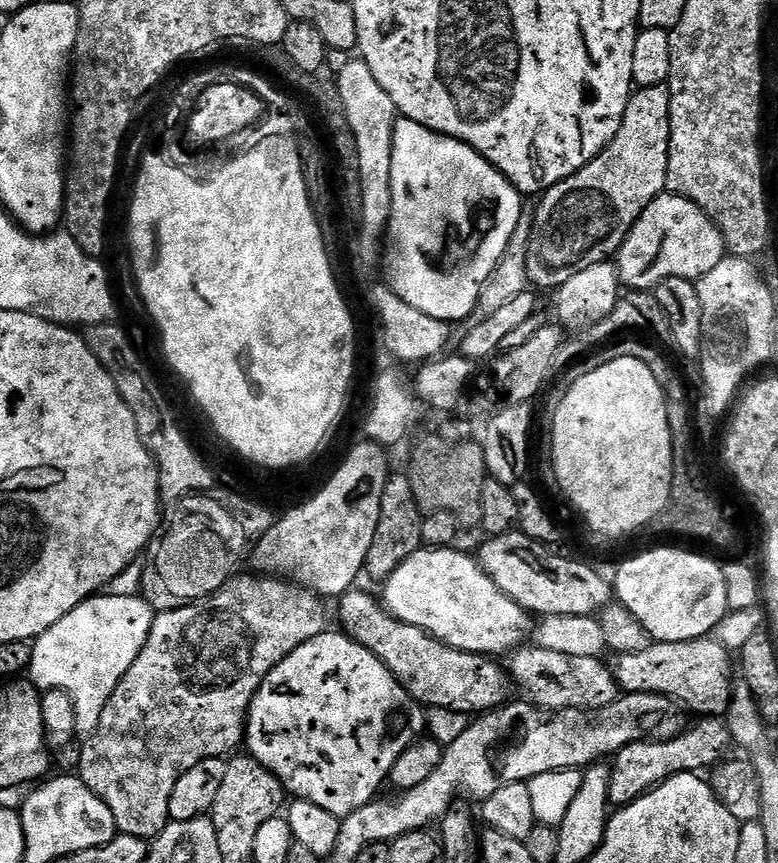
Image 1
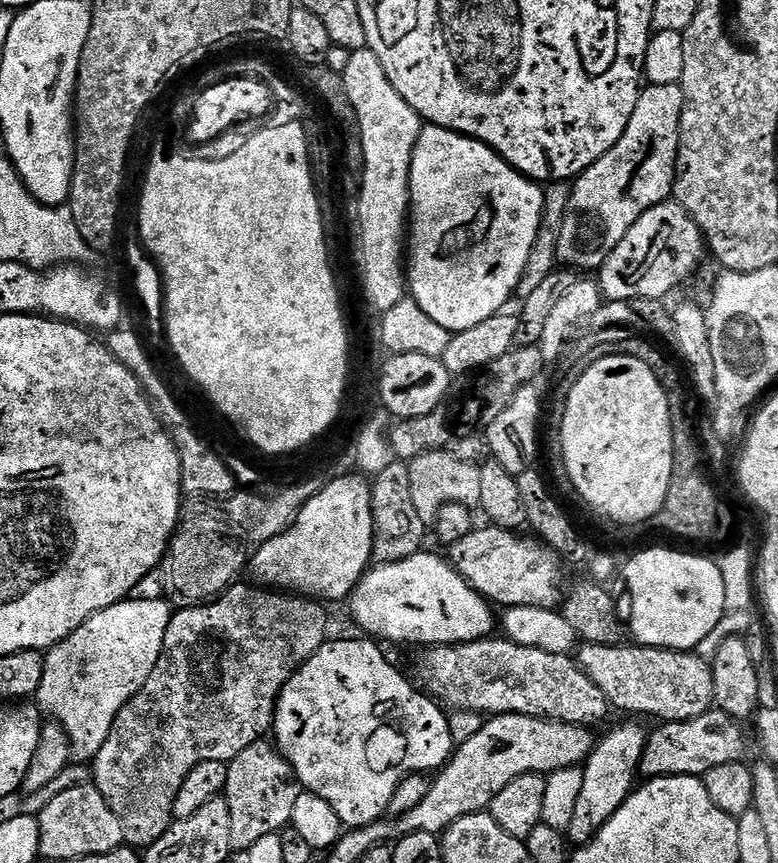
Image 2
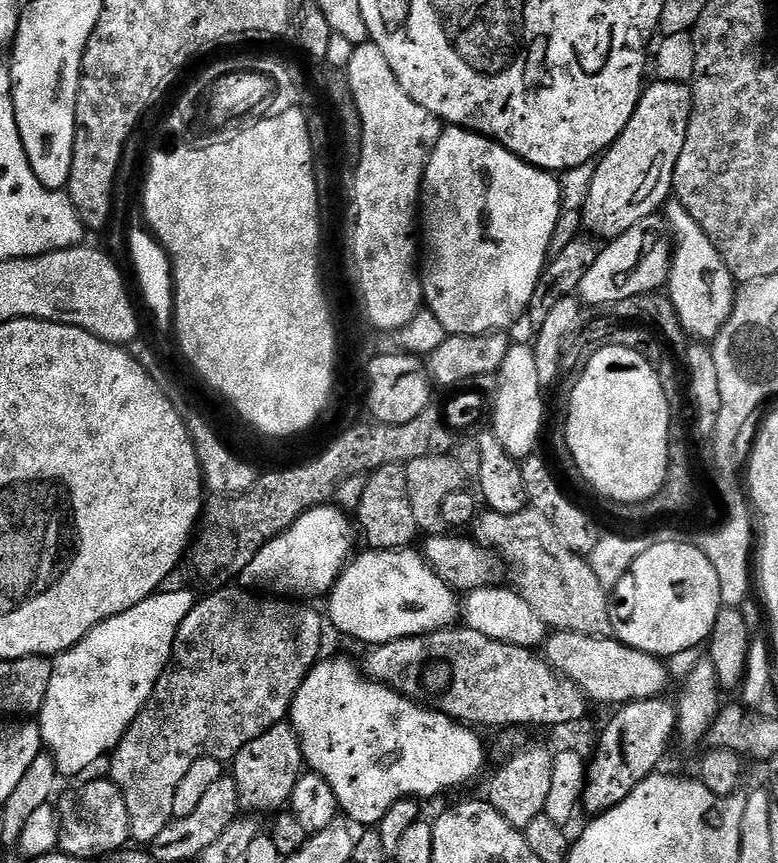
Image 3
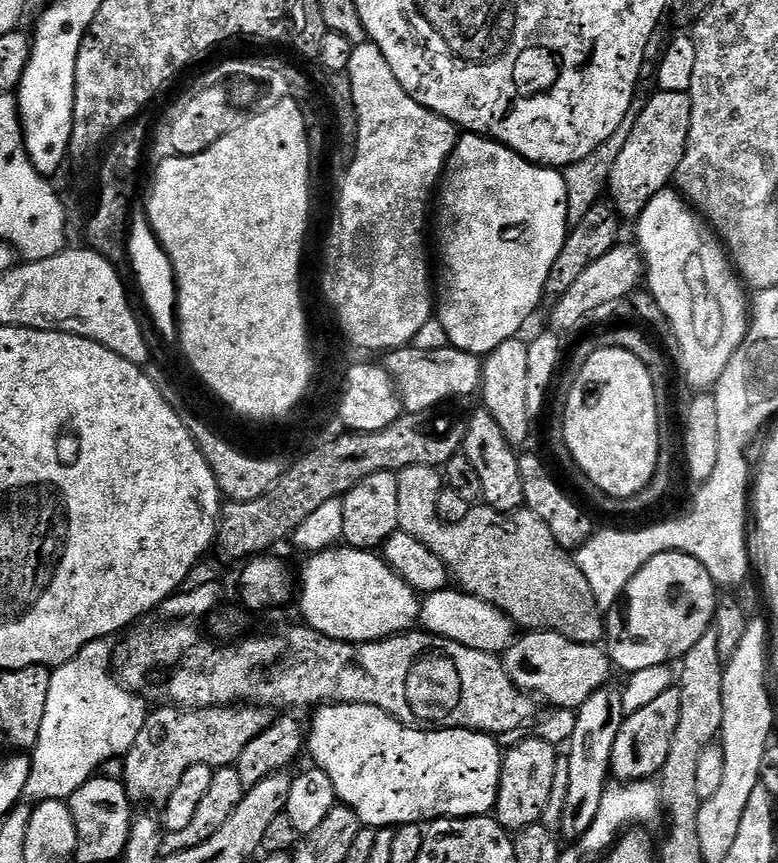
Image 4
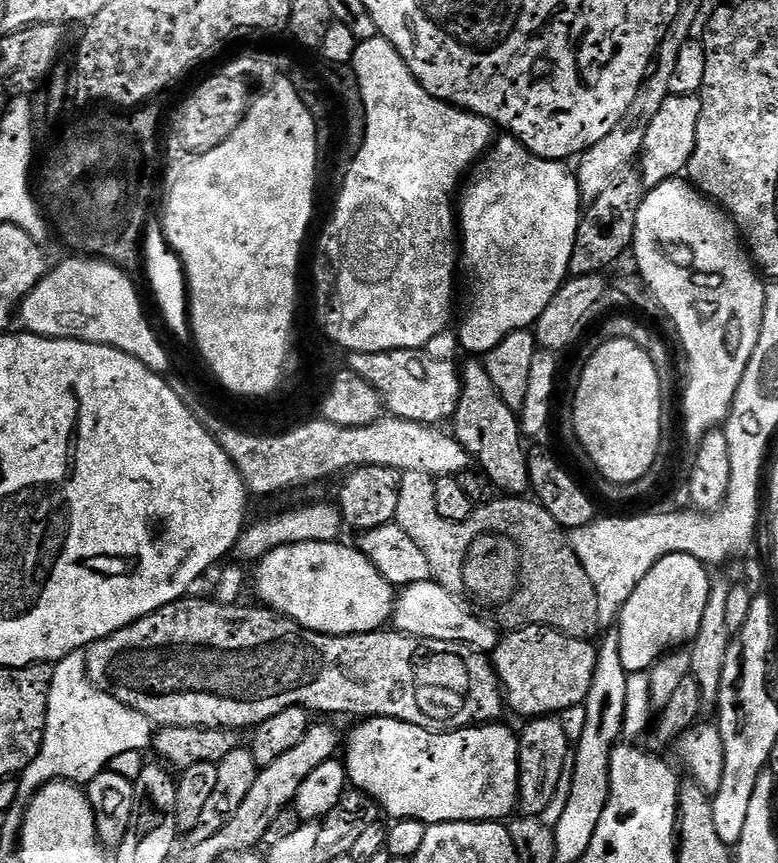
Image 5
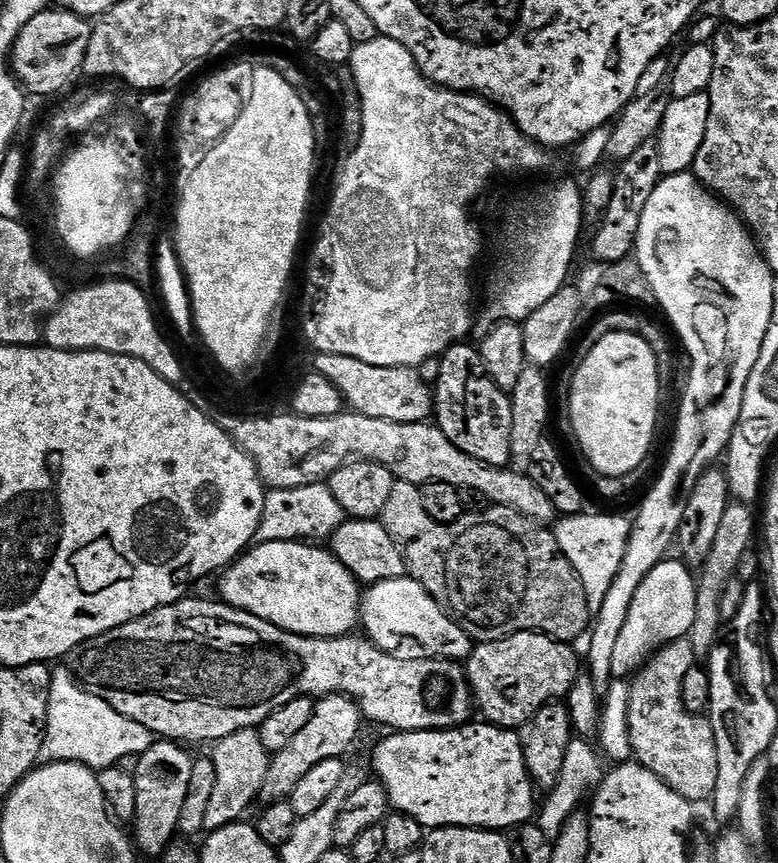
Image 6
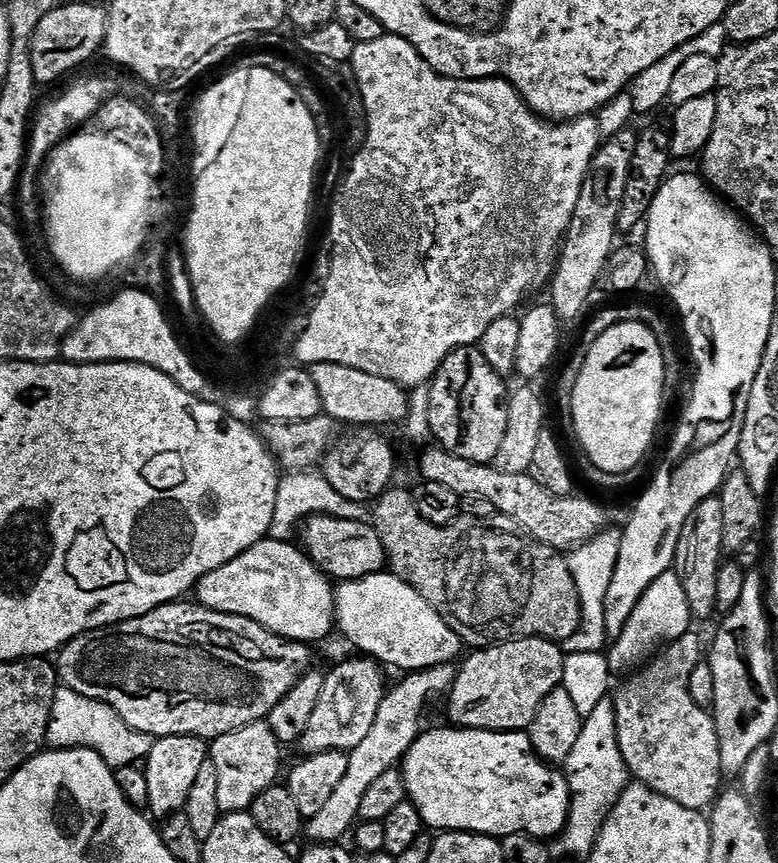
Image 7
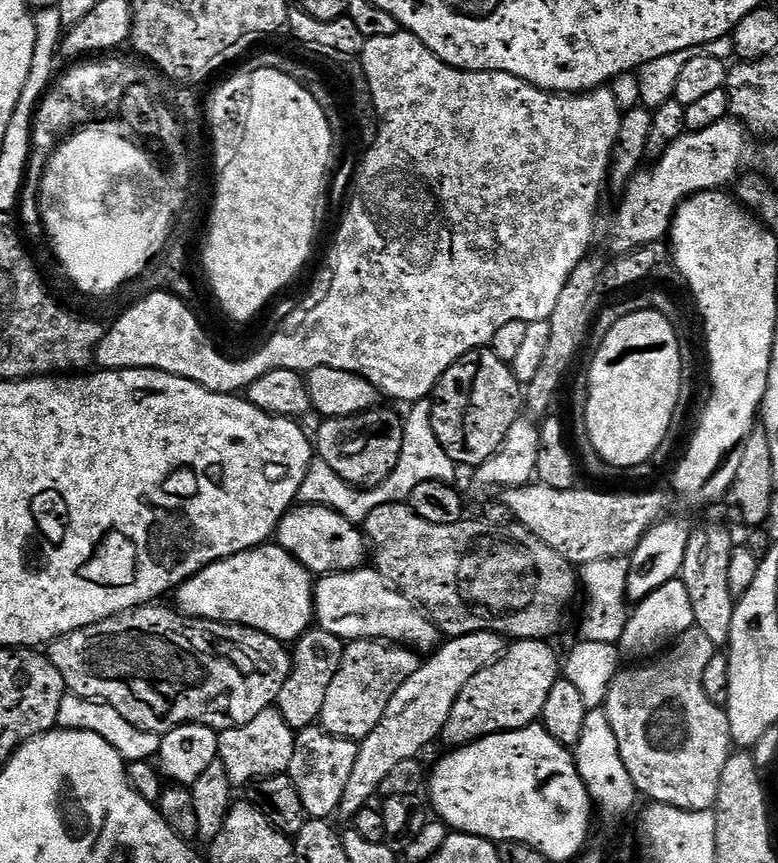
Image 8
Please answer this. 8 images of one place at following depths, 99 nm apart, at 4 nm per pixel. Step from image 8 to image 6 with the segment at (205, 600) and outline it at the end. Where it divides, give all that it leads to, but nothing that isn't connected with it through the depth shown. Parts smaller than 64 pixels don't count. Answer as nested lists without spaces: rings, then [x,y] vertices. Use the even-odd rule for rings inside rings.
[[[295,540],[256,544],[223,569],[220,578],[223,603],[299,636],[347,636],[362,620],[360,581],[324,546]]]

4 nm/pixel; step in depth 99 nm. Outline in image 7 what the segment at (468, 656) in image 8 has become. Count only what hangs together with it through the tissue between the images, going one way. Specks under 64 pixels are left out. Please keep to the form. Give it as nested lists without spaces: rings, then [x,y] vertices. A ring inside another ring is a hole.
[[[455,663],[451,664],[443,664],[442,666],[434,666],[433,668],[427,668],[426,670],[422,670],[421,672],[409,672],[407,675],[403,677],[404,681],[401,684],[396,684],[387,689],[384,693],[384,701],[382,702],[382,706],[378,706],[378,718],[374,718],[374,726],[370,726],[370,734],[366,734],[366,739],[363,742],[358,742],[358,746],[353,748],[351,752],[348,753],[348,765],[346,766],[346,775],[342,778],[342,783],[339,784],[337,788],[334,789],[334,795],[327,800],[326,806],[322,806],[322,810],[318,810],[318,814],[314,814],[310,817],[306,824],[306,836],[309,836],[309,841],[318,843],[318,844],[335,844],[337,842],[343,841],[343,836],[353,831],[355,829],[358,821],[360,820],[360,807],[362,806],[362,798],[366,795],[366,790],[370,790],[370,786],[374,786],[374,781],[380,777],[382,774],[386,774],[386,770],[390,770],[391,768],[397,767],[403,761],[404,756],[410,750],[410,746],[415,740],[420,736],[422,731],[422,725],[420,723],[424,720],[424,707],[427,706],[428,703],[431,702],[435,696],[443,697],[445,694],[452,691],[452,683],[456,681],[456,674],[458,668]]]

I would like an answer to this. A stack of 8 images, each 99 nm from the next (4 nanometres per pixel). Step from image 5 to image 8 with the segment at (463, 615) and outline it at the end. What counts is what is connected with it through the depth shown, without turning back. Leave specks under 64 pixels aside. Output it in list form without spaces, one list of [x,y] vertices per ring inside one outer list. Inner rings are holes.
[[[368,566],[358,568],[354,572],[333,572],[331,576],[319,577],[314,584],[314,620],[319,627],[345,642],[354,640],[395,642],[424,654],[431,653],[438,644],[436,625],[407,596],[396,591],[380,577],[379,572]]]

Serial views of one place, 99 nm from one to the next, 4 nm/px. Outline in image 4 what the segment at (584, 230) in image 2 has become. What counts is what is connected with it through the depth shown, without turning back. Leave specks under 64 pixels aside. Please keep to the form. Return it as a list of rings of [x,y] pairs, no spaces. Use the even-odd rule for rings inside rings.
[[[657,91],[657,96],[652,97],[648,105],[641,110],[640,116],[635,117],[633,132],[625,149],[622,150],[613,168],[610,181],[611,199],[615,201],[619,211],[625,217],[639,217],[640,211],[648,205],[650,198],[654,198],[659,192],[665,191],[673,183],[678,166],[682,162],[685,150],[688,149],[688,135],[692,125],[692,98],[686,92]]]

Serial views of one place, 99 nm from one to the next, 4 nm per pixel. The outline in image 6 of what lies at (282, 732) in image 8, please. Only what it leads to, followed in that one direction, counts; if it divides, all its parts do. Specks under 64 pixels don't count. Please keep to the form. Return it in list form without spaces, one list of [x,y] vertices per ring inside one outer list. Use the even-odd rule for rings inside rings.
[[[243,728],[226,738],[215,741],[210,759],[214,762],[218,782],[214,782],[214,795],[206,809],[206,829],[218,830],[227,824],[235,824],[252,803],[257,803],[262,782],[266,782],[266,770],[270,753],[256,728]]]

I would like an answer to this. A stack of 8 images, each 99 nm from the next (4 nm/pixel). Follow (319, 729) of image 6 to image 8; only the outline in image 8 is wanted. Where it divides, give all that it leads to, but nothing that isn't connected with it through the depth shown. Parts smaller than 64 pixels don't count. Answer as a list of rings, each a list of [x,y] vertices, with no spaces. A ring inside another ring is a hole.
[[[379,640],[351,641],[344,649],[342,666],[338,666],[334,682],[330,682],[318,721],[319,727],[338,738],[357,742],[366,739],[376,729],[378,722],[382,722],[382,714],[386,714],[386,706],[390,706],[390,698],[394,698],[398,686],[402,686],[410,674],[417,672],[421,663],[421,657],[402,644]]]

